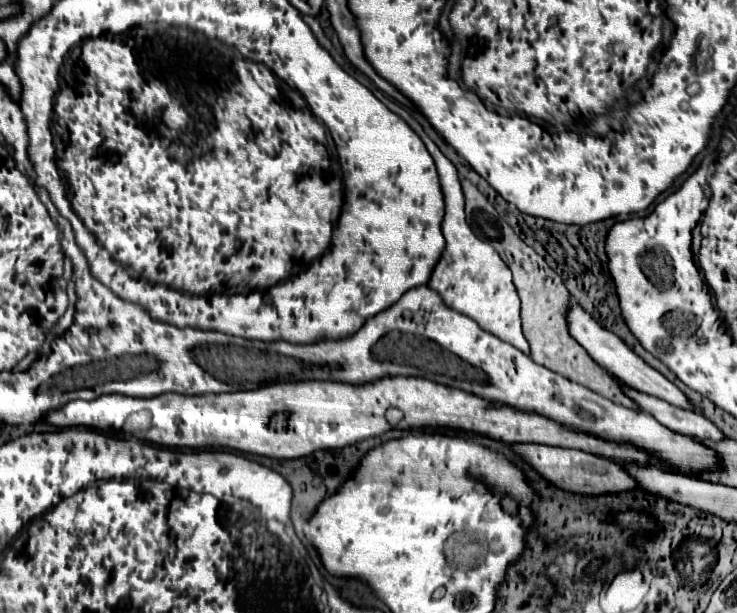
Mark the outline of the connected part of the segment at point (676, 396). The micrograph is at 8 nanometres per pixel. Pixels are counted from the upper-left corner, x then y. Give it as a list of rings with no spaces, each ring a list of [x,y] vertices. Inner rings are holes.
[[[576,302],[570,304],[570,308],[566,312],[566,322],[568,322],[570,336],[588,352],[588,356],[594,362],[598,362],[602,368],[606,368],[612,376],[616,376],[618,380],[624,380],[624,384],[628,384],[630,388],[636,388],[638,392],[668,400],[670,404],[676,404],[676,406],[682,406],[688,410],[694,410],[692,404],[688,404],[688,398],[670,380],[666,380],[658,370],[654,370],[640,356],[636,356],[616,334],[602,328],[592,316],[588,316],[588,312],[584,312],[584,308],[580,308],[580,304],[576,304]]]

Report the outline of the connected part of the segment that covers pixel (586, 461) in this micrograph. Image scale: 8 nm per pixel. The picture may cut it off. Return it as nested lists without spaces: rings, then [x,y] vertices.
[[[514,444],[512,450],[520,454],[526,462],[530,462],[544,478],[548,478],[552,484],[576,492],[576,494],[588,494],[588,496],[600,496],[600,494],[620,494],[628,490],[638,490],[640,484],[636,484],[636,478],[630,476],[622,466],[616,466],[614,462],[596,458],[592,454],[584,454],[578,450],[566,450],[566,448],[548,448],[544,444]]]

